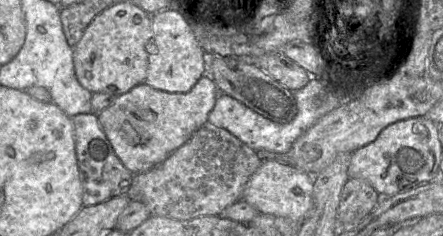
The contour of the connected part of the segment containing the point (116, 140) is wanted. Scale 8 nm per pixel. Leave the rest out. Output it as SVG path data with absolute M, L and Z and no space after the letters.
M203 75L186 93L171 93L155 89L146 83L116 96L113 103L97 114L99 124L107 136L116 156L133 174L150 170L161 164L171 153L185 144L192 135L208 122L208 115L215 106L218 88L209 75Z

